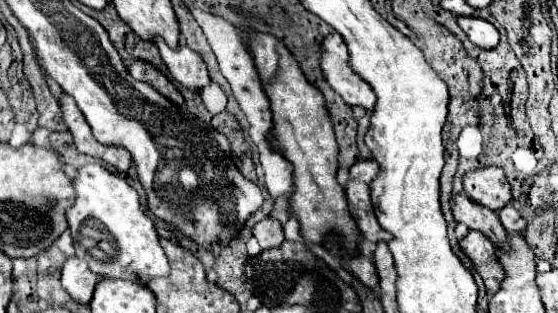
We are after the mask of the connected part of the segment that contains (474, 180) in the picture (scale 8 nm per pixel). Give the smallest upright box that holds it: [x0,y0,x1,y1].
[464,167,510,211]

